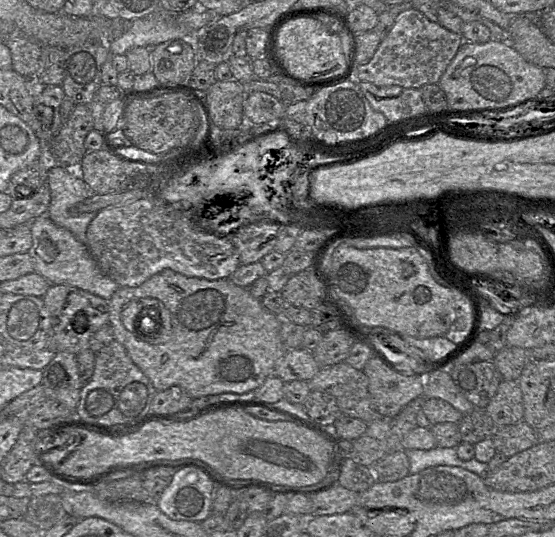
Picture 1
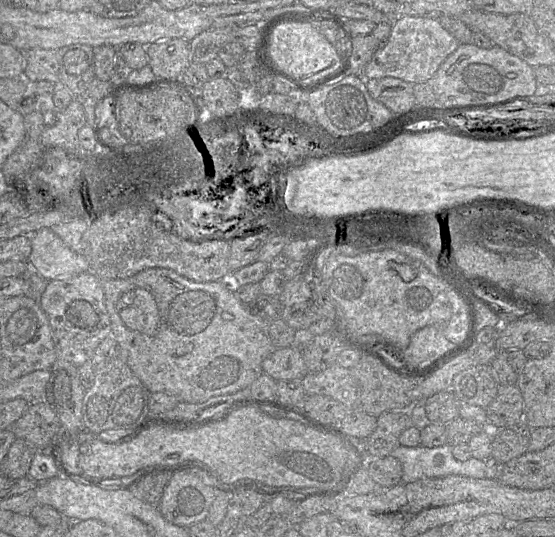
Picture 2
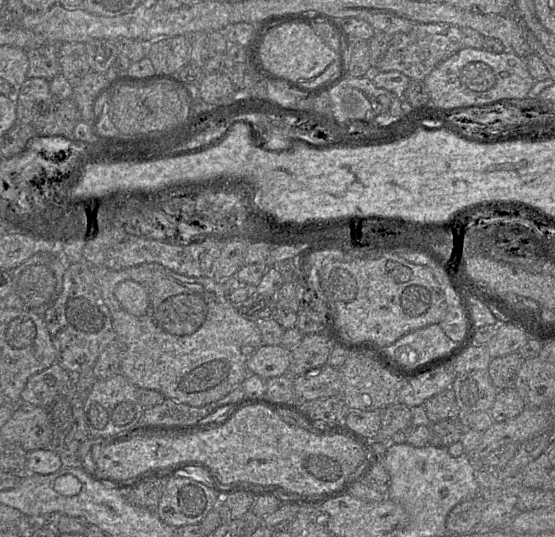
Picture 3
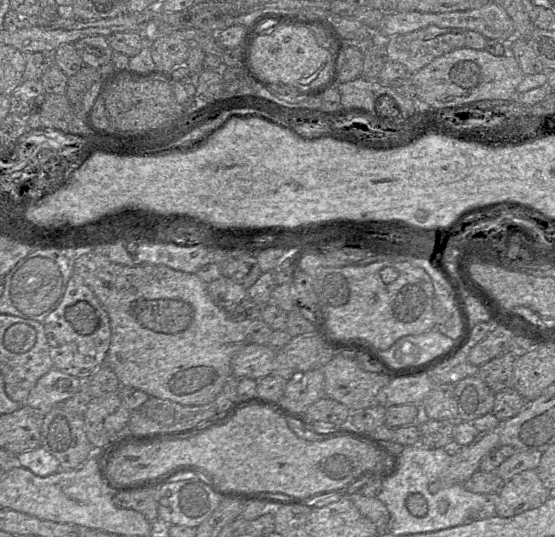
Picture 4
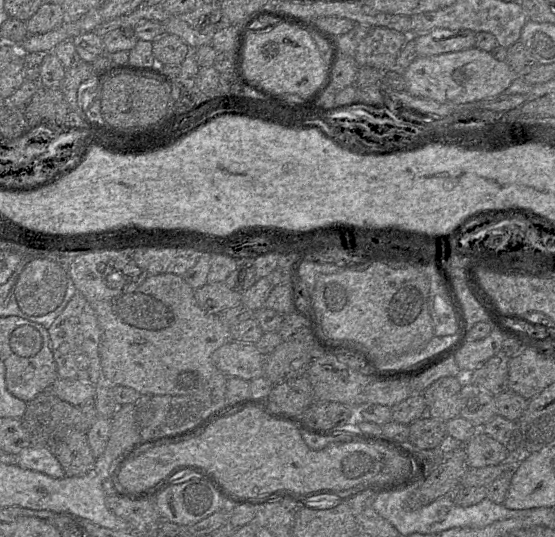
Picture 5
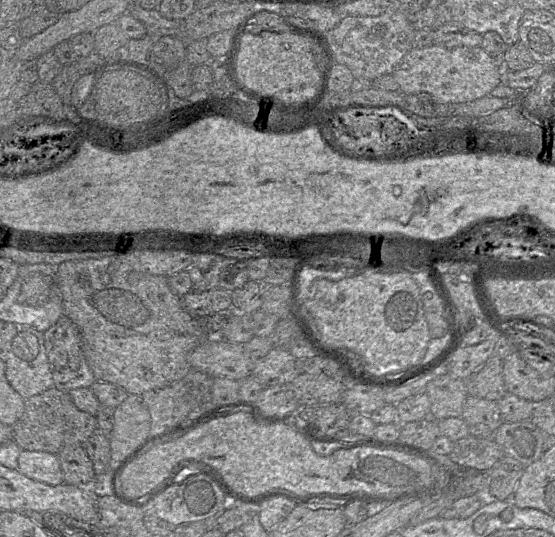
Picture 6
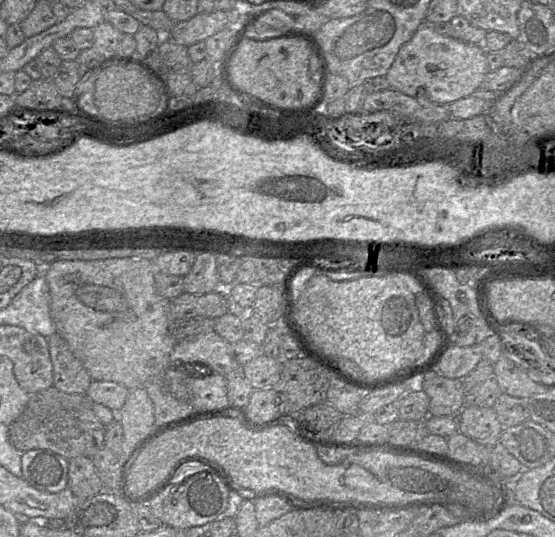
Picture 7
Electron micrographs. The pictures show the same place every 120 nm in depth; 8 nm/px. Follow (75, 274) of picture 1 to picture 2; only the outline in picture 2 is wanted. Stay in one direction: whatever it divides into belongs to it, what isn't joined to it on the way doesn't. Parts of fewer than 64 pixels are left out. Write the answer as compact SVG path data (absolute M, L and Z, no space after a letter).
M41 228L30 235L32 250L28 258L30 267L44 280L67 279L74 275L89 272L85 258L70 249L50 228Z

